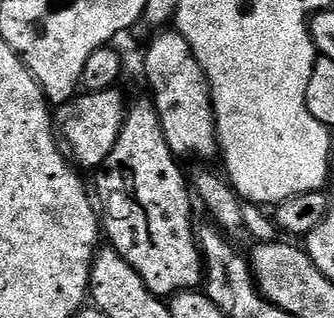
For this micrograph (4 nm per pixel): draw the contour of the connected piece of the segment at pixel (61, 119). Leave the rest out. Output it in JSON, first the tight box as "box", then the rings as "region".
{"box":[54,87,129,170],"region":[[[114,87],[100,92],[83,92],[76,95],[71,103],[60,104],[54,109],[54,127],[69,152],[69,147],[71,147],[70,155],[80,169],[98,170],[102,168],[105,158],[109,158],[113,146],[117,146],[121,126],[129,111],[128,101],[123,101],[123,96],[119,91],[118,87]]]}

